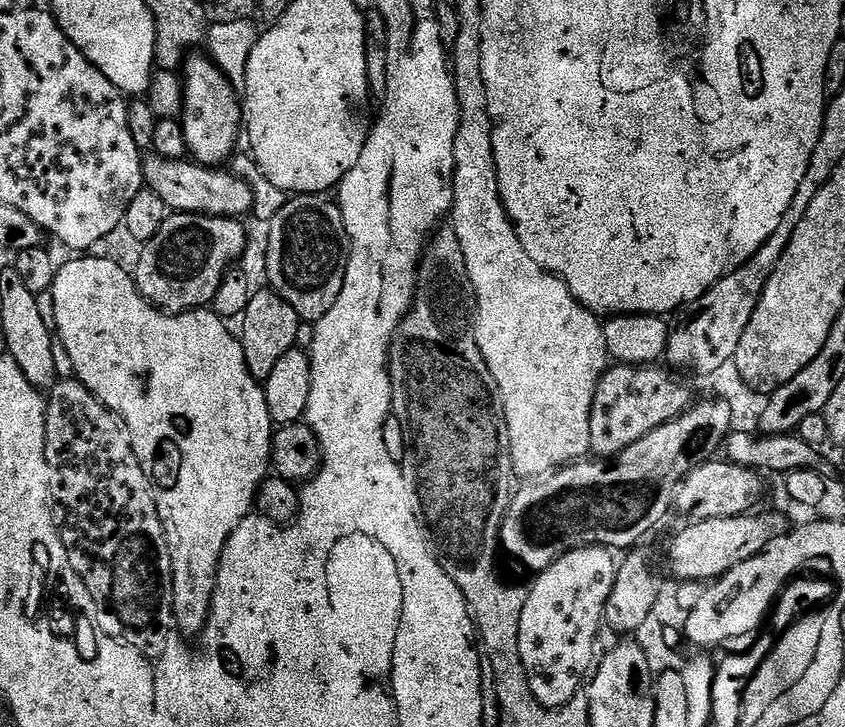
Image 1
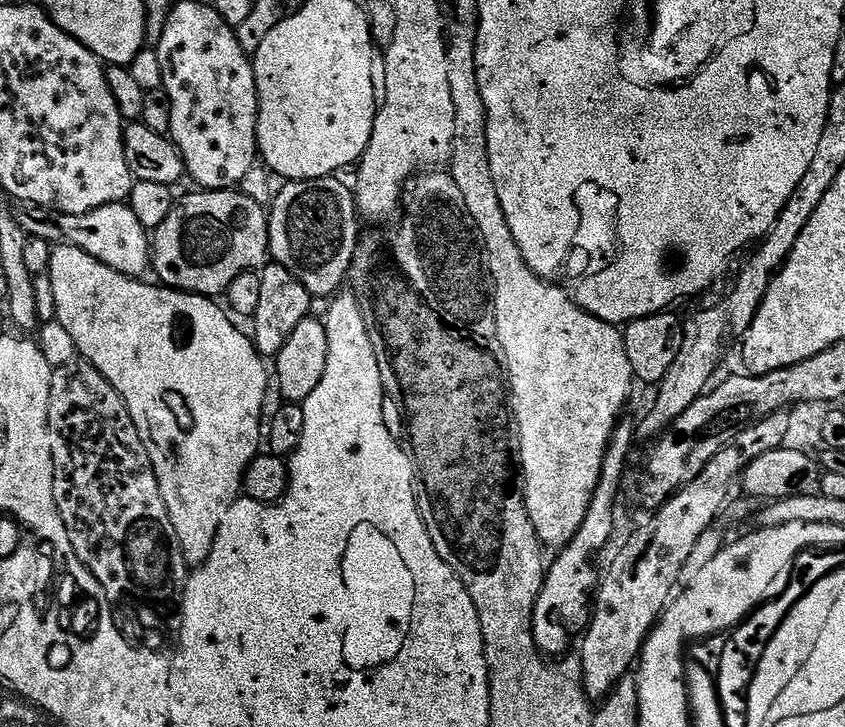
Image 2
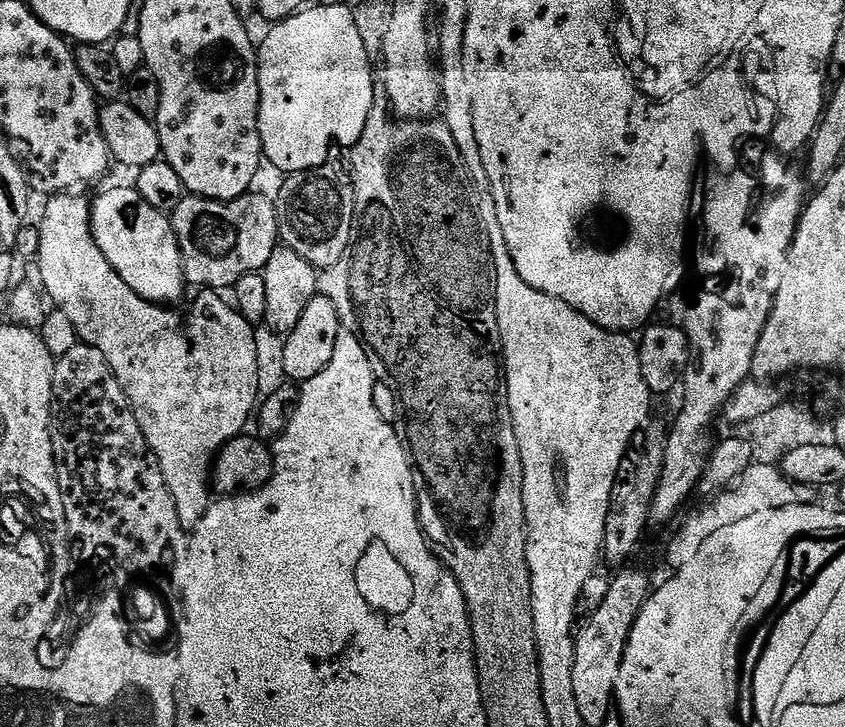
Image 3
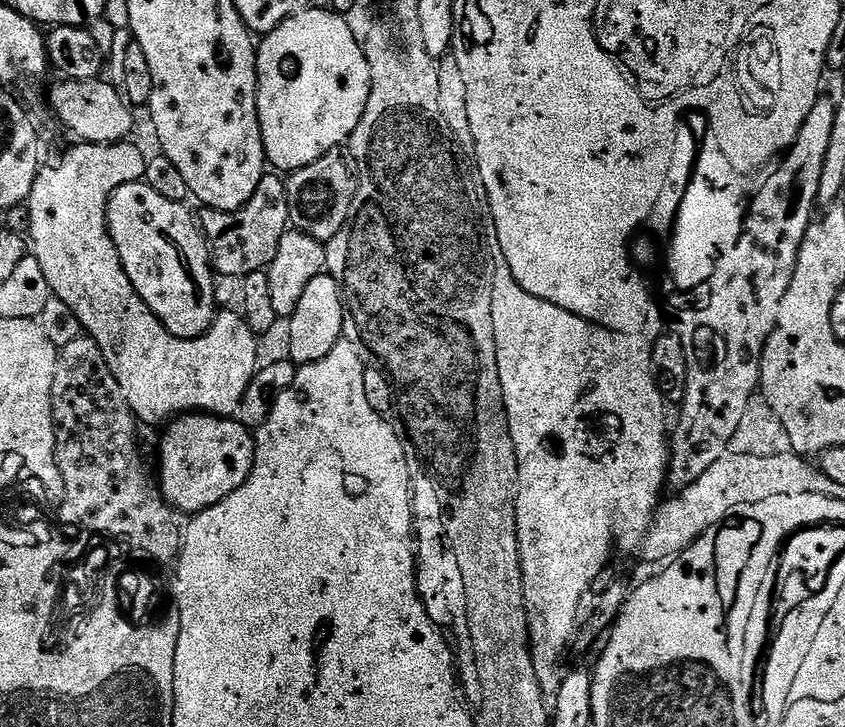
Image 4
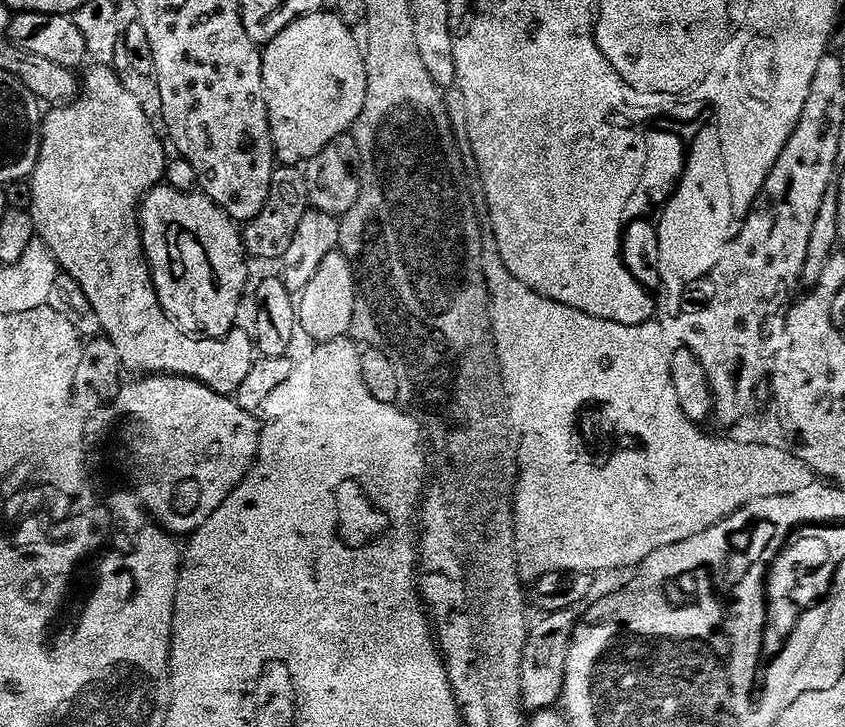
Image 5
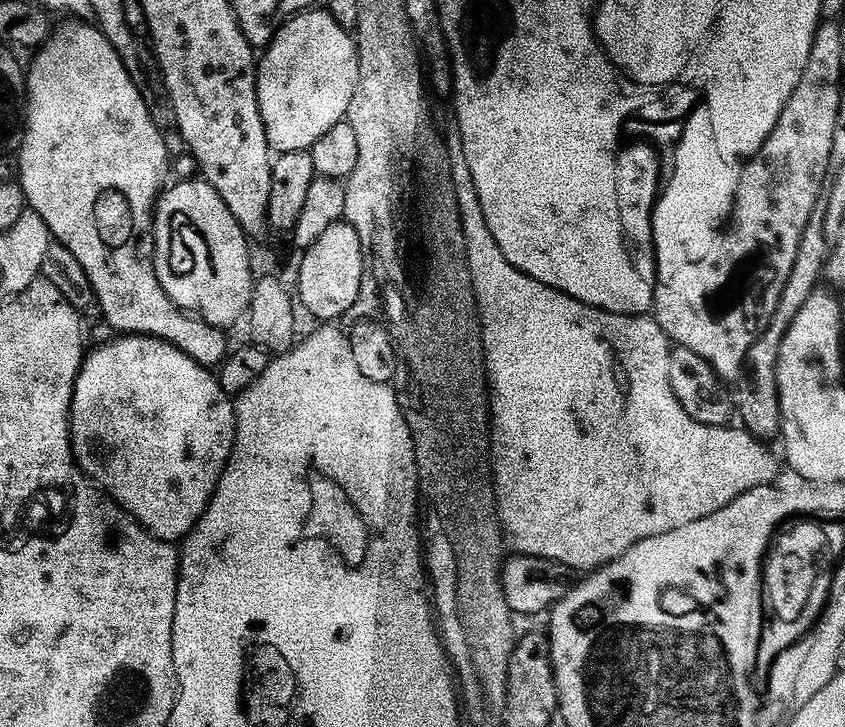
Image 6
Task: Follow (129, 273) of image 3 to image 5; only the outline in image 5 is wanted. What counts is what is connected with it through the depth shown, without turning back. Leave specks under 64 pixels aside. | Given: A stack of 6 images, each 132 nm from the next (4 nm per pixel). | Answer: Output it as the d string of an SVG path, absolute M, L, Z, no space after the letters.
M157 186L144 197L139 209L138 219L140 222L140 241L144 244L144 258L148 262L148 270L152 273L152 286L156 289L160 304L164 307L164 313L173 320L182 331L189 334L199 334L204 338L219 338L233 331L236 315L240 312L240 295L244 292L244 283L248 280L248 268L244 265L246 261L246 249L242 239L241 229L237 221L227 216L219 206L212 201L209 196L201 194L199 191L180 192L169 186Z

